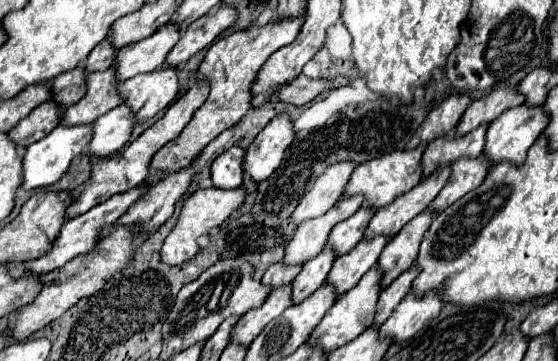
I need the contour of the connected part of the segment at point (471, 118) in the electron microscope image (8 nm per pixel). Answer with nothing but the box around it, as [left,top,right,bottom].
[456,88,524,136]

